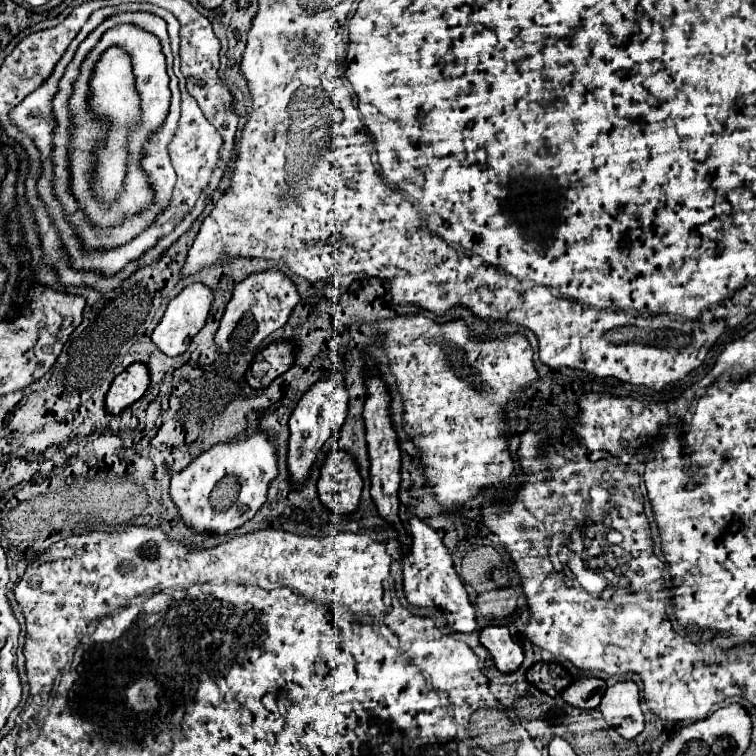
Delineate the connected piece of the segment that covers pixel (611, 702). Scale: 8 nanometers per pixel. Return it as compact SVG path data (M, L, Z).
M620 681L606 689L598 707L608 723L624 739L634 739L644 729L644 715L640 709L640 689L634 681Z

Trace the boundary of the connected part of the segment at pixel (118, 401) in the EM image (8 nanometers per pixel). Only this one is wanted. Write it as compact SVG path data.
M134 363L124 369L110 385L106 395L106 411L108 413L122 413L128 405L136 403L144 391L148 389L148 369L142 363Z

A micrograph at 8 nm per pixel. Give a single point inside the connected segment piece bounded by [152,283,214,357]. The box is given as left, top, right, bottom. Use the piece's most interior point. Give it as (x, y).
(185, 316)

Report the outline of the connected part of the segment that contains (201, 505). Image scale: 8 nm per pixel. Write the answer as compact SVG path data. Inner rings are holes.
M248 433L246 437L238 437L230 445L224 445L224 443L214 445L212 449L198 455L186 469L172 475L170 499L176 505L180 519L186 523L186 527L194 529L194 533L208 531L208 533L226 535L228 531L242 527L246 521L250 521L254 517L254 513L266 501L268 485L276 477L276 473L278 473L276 471L276 449L274 449L272 441L268 441L268 435L266 433ZM208 495L210 495L210 503L215 509L226 509L226 511L214 511L208 503Z

